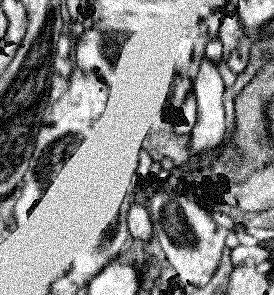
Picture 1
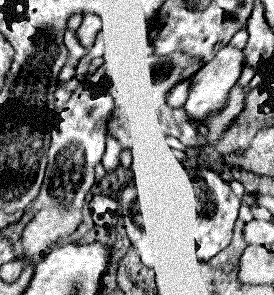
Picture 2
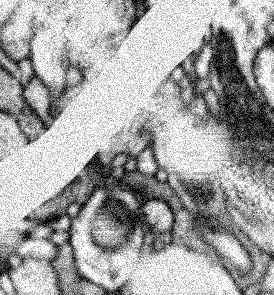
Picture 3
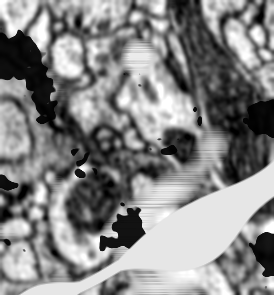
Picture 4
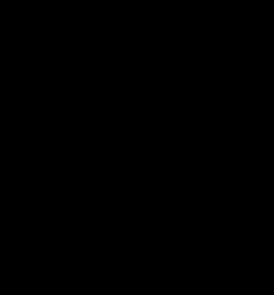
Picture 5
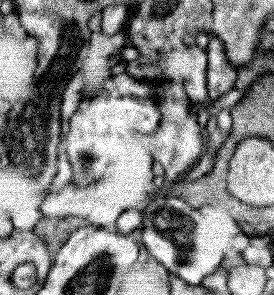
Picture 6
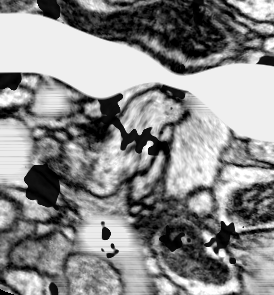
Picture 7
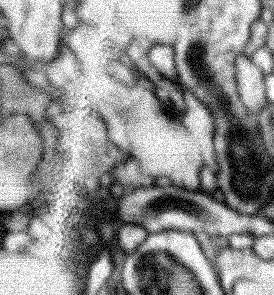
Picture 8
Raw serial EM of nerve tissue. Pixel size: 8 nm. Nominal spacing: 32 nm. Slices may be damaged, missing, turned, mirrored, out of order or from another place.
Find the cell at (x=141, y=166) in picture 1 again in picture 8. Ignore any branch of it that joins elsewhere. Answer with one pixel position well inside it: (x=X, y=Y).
(x=127, y=172)

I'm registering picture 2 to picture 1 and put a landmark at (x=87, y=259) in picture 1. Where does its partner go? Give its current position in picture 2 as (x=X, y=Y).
(x=33, y=242)

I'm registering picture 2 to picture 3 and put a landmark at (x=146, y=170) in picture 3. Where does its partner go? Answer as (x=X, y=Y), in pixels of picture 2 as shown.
(x=112, y=169)

